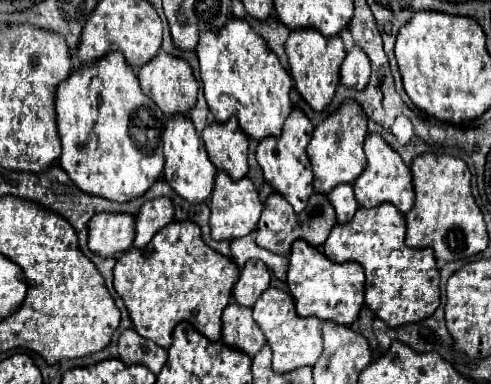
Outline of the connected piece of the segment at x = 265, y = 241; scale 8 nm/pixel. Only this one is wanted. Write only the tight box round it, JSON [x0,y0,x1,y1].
[254,192,336,256]

